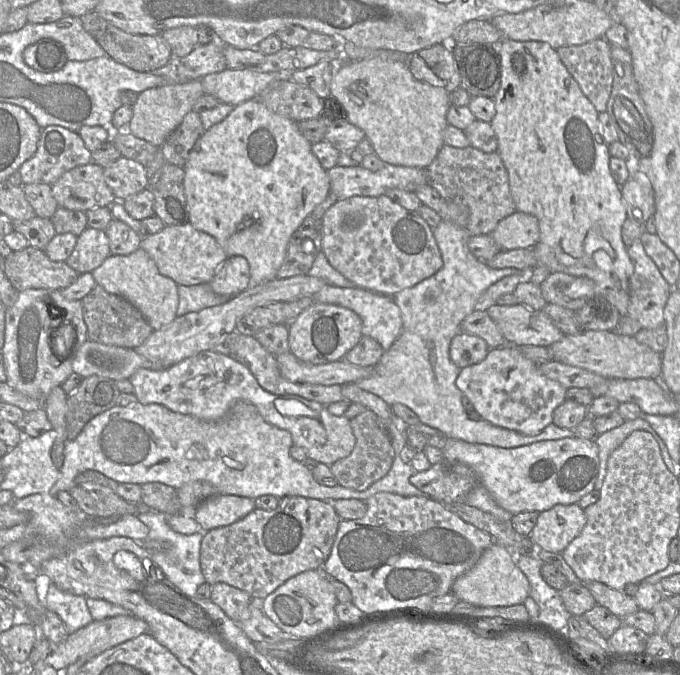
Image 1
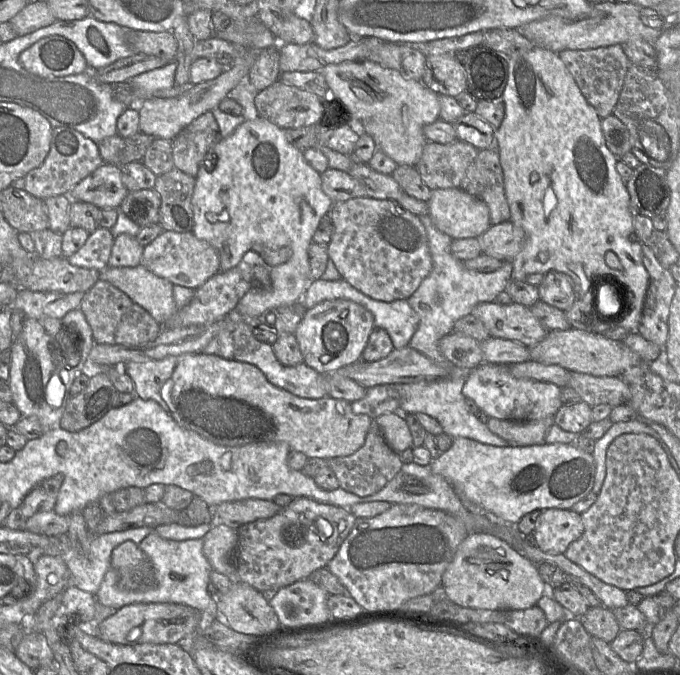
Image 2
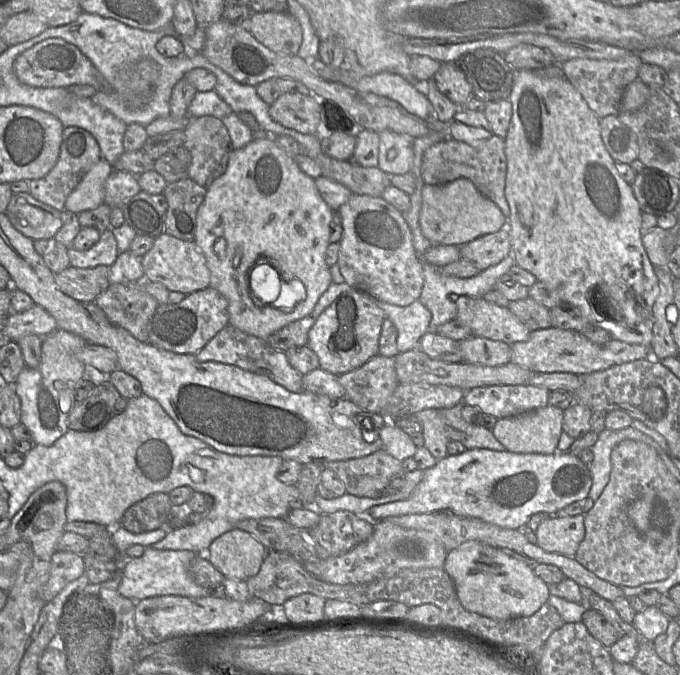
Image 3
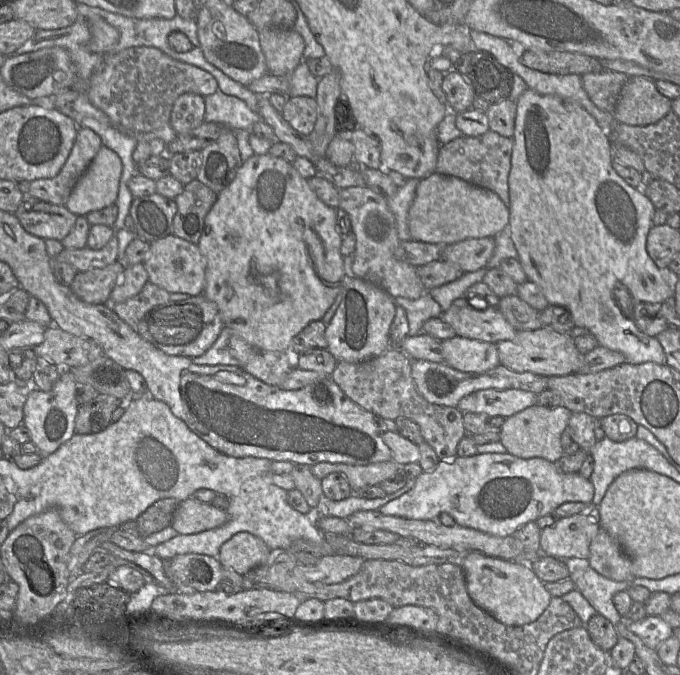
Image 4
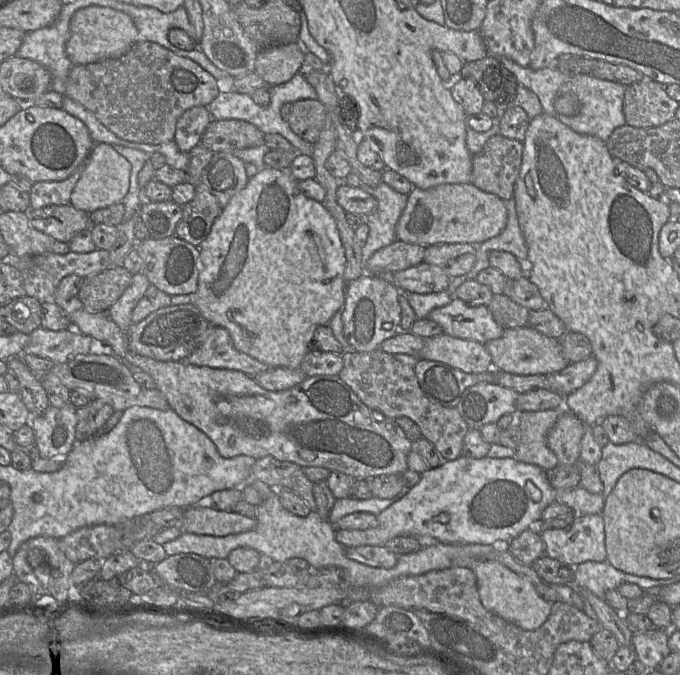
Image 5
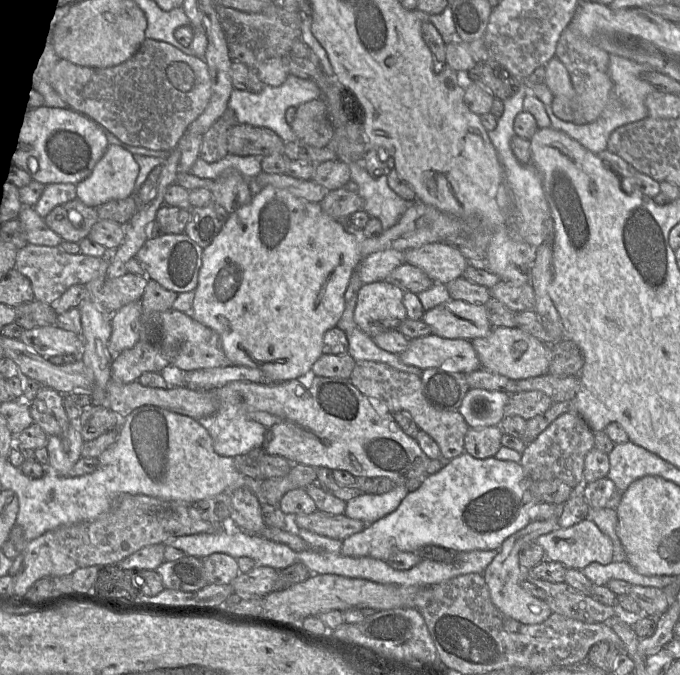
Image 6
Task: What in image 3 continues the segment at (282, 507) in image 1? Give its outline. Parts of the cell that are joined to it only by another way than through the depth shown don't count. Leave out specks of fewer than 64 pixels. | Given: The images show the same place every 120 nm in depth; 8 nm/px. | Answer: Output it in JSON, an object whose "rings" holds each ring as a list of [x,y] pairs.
{"rings":[[[349,511],[321,514],[316,526],[309,529],[315,541],[319,560],[345,554],[366,542],[373,534],[374,526]]]}

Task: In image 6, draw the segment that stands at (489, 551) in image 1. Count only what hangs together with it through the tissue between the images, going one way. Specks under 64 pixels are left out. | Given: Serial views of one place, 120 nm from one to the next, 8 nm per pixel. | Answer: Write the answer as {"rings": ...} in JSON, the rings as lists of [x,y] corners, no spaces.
{"rings":[[[563,504],[556,505],[556,510],[551,518],[545,521],[530,522],[523,529],[508,537],[502,543],[497,555],[482,574],[489,588],[491,601],[497,609],[504,615],[523,624],[542,623],[549,618],[552,612],[545,600],[534,597],[522,587],[521,581],[523,580],[525,570],[519,564],[518,553],[525,544],[536,541],[541,535],[559,529],[558,520],[562,511]]]}

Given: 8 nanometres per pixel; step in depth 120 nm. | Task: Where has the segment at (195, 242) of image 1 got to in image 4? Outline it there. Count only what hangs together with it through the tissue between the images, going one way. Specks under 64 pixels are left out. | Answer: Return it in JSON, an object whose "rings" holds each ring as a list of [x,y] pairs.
{"rings":[[[169,234],[150,243],[148,254],[142,263],[148,274],[148,281],[169,293],[185,293],[189,296],[203,293],[205,264],[197,244]]]}

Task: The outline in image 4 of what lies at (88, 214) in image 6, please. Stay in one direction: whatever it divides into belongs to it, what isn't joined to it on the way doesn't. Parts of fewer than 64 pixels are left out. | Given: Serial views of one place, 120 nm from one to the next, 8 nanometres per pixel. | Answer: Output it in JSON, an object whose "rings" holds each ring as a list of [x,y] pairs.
{"rings":[[[26,196],[16,212],[22,227],[39,238],[63,240],[73,229],[77,215],[64,205],[55,205]]]}

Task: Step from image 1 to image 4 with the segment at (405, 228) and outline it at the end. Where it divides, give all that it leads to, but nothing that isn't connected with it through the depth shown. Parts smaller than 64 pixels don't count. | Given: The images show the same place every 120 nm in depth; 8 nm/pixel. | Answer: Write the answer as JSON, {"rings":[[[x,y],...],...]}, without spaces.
{"rings":[[[366,186],[341,189],[339,197],[338,209],[348,214],[352,226],[351,232],[356,237],[356,247],[351,266],[353,276],[385,290],[393,298],[403,297],[416,300],[425,294],[427,290],[417,274],[417,267],[414,267],[395,257],[395,251],[400,245],[400,239],[398,237],[395,216],[390,210],[386,198],[374,193]]]}

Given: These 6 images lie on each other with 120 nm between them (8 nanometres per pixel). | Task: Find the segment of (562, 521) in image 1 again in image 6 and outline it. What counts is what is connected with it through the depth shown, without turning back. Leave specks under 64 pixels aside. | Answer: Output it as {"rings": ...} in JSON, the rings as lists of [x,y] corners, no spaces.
{"rings":[[[585,519],[568,528],[559,528],[541,535],[536,542],[543,548],[546,559],[560,562],[567,569],[574,568],[581,571],[594,562],[607,565],[614,561],[612,540],[590,519]]]}

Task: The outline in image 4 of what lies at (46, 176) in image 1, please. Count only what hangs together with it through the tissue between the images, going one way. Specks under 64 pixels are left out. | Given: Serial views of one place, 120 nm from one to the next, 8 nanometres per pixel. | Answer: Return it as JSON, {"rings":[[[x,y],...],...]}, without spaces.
{"rings":[[[79,127],[71,152],[59,173],[53,178],[31,181],[28,196],[64,206],[102,145],[101,138],[94,131]]]}

